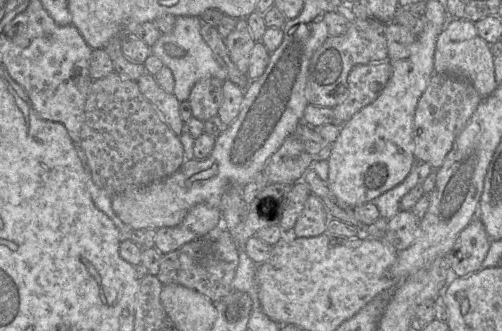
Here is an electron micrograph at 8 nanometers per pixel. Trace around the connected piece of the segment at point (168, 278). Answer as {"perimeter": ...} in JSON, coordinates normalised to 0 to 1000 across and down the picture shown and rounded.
{"perimeter":[[[440,680],[410,713],[325,767],[311,834],[325,861],[357,858],[398,882],[422,912],[434,912],[462,876],[462,849],[476,795],[476,755],[458,698]]]}

